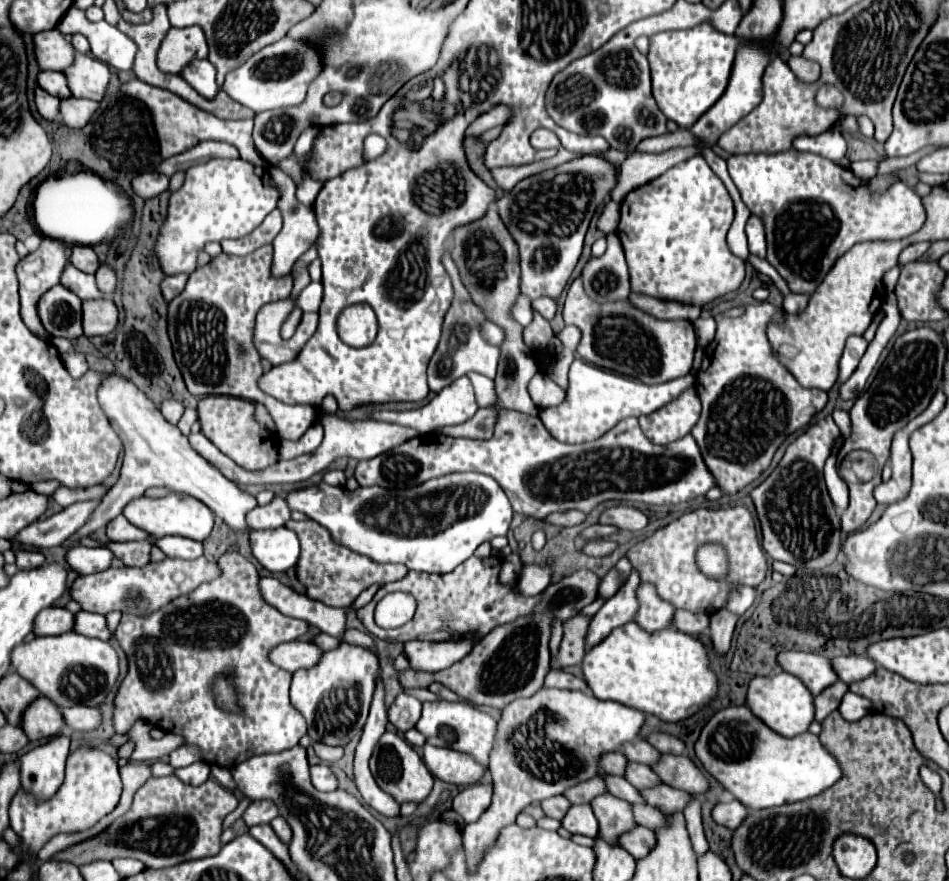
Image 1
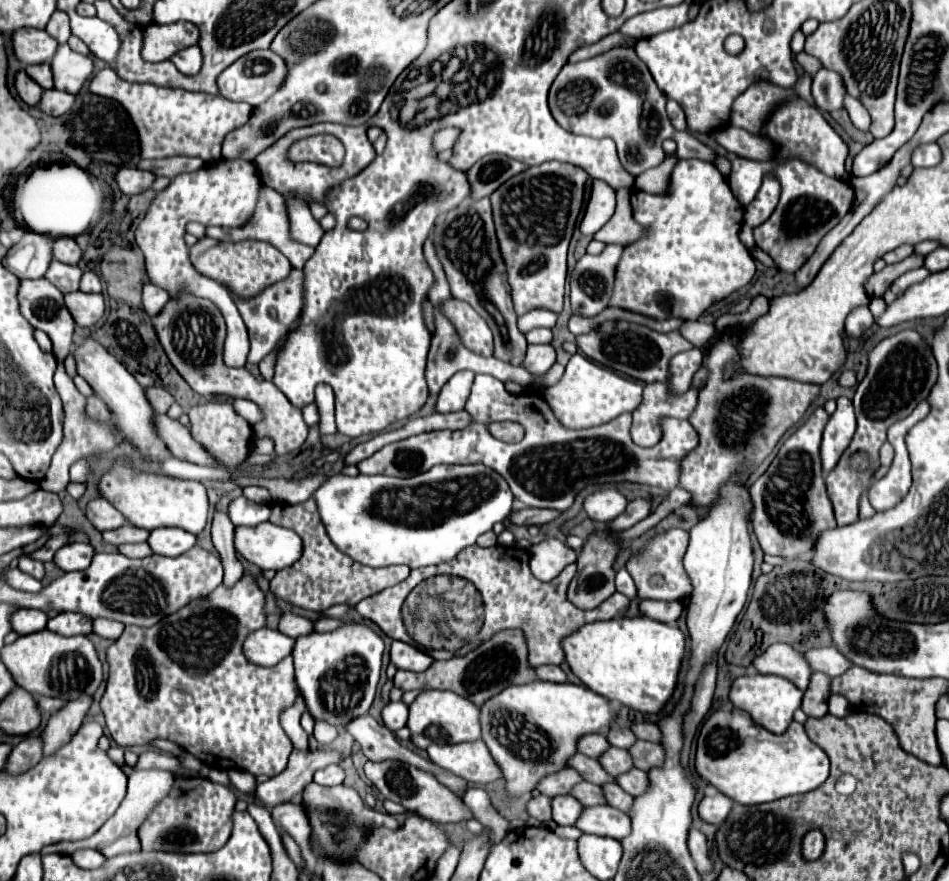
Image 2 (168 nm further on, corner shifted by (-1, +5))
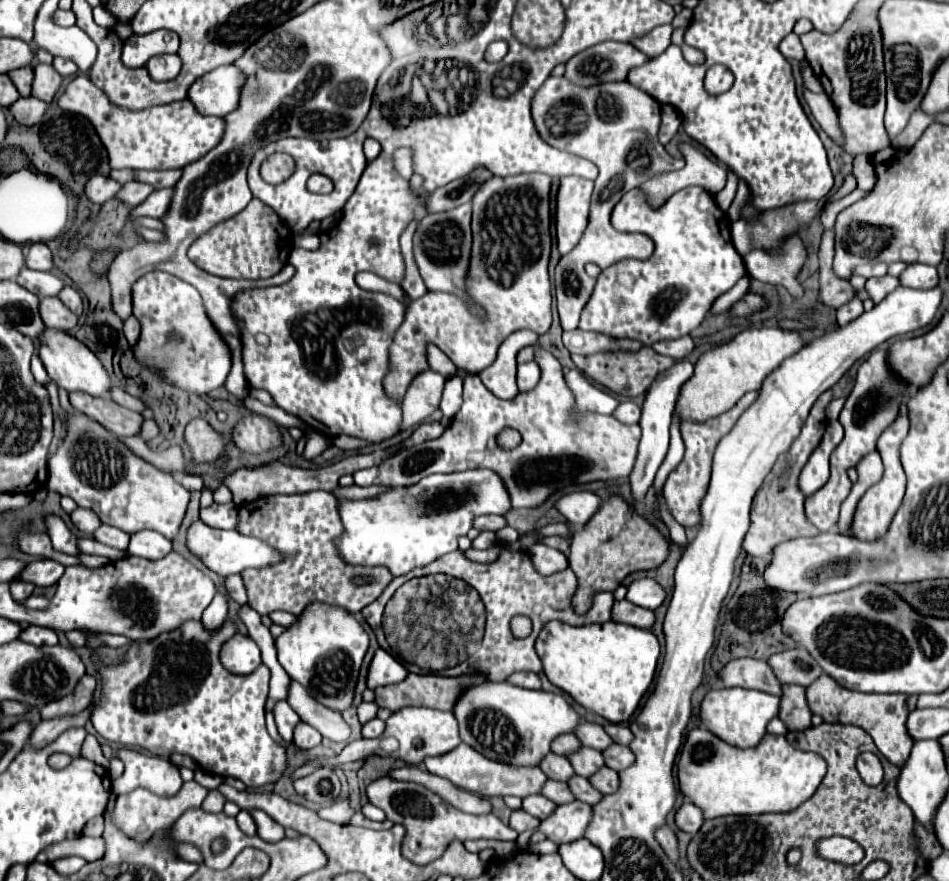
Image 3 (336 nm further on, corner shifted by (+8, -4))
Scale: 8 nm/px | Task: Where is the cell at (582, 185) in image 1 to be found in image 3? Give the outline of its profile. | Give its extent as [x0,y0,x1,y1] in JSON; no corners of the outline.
[386,173,552,399]

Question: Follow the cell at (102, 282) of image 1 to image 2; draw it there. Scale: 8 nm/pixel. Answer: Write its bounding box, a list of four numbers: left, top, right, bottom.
[79,272,103,292]

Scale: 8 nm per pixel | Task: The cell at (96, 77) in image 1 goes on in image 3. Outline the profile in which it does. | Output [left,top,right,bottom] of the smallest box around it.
[32,63,64,103]

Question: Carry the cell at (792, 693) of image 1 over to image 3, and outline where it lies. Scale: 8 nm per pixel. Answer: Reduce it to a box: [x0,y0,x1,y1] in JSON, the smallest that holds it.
[700,687,780,747]

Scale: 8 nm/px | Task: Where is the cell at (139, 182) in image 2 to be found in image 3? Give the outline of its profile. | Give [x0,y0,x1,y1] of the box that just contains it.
[86,175,122,205]

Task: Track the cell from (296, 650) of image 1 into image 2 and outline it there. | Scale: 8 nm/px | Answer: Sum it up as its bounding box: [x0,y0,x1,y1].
[243,628,295,666]

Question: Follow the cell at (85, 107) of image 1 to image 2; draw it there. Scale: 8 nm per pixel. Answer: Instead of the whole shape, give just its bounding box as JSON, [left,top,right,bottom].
[39,88,75,116]

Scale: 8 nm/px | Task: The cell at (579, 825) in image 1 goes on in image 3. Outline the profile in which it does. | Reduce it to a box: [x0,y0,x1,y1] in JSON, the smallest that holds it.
[522,795,556,821]

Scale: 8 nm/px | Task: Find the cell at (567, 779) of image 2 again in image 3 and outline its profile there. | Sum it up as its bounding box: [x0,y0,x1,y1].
[424,743,548,799]

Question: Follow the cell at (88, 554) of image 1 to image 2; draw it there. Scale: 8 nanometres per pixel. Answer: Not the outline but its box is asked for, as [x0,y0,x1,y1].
[53,542,93,572]

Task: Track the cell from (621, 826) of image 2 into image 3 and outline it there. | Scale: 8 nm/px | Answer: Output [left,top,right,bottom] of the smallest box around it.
[538,801,592,843]

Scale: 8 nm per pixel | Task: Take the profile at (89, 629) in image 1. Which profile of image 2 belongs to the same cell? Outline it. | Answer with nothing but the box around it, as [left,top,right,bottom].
[45,612,91,636]

